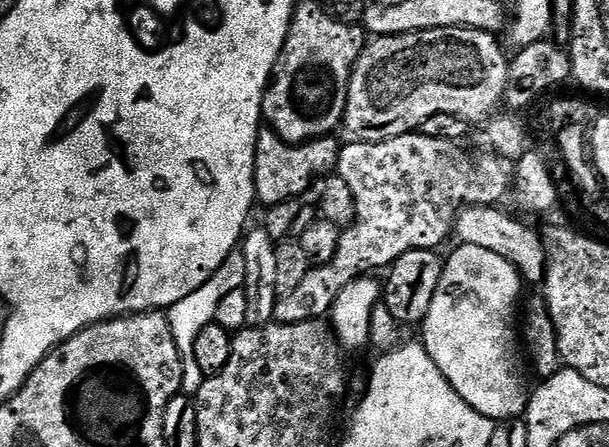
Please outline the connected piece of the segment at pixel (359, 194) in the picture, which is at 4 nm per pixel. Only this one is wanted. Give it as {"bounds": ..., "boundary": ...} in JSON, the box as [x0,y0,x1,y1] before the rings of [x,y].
{"bounds":[275,131,514,324],"boundary":[[[419,131],[398,135],[385,141],[358,141],[345,144],[340,151],[338,176],[349,184],[356,204],[356,219],[341,232],[338,251],[334,259],[325,265],[309,268],[302,283],[281,296],[276,302],[275,324],[306,323],[327,318],[332,311],[332,304],[338,299],[342,287],[356,277],[371,274],[372,269],[387,270],[406,251],[415,249],[439,250],[440,244],[454,233],[456,217],[469,205],[501,204],[504,196],[509,196],[514,185],[514,165],[509,158],[495,152],[467,153],[463,144],[446,139],[430,139]]]}

